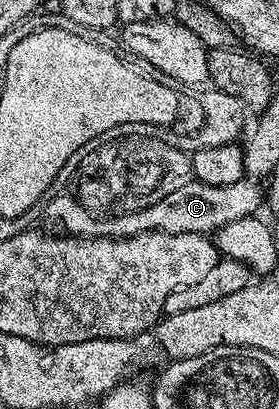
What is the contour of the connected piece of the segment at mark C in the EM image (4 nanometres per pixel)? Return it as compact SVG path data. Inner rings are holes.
M249 176L240 178L233 184L222 186L212 186L206 182L190 180L187 184L183 184L183 188L175 188L175 192L163 196L163 200L151 204L150 207L127 214L105 216L100 220L86 210L72 193L69 193L70 195L55 194L44 203L46 216L57 226L65 225L70 235L95 238L134 238L136 234L145 234L148 230L158 230L164 234L209 236L223 224L229 224L231 220L256 215L260 211L257 209L263 206L262 183Z

